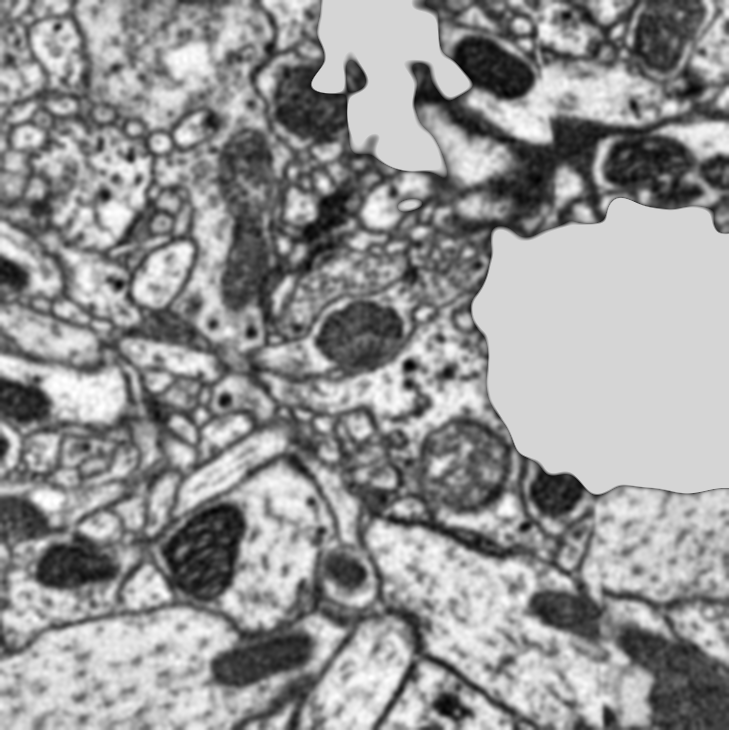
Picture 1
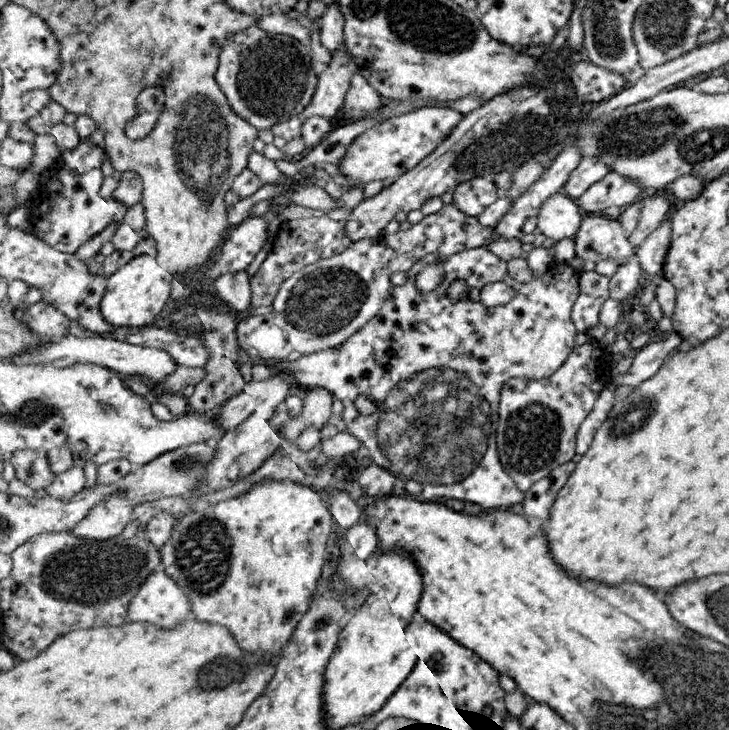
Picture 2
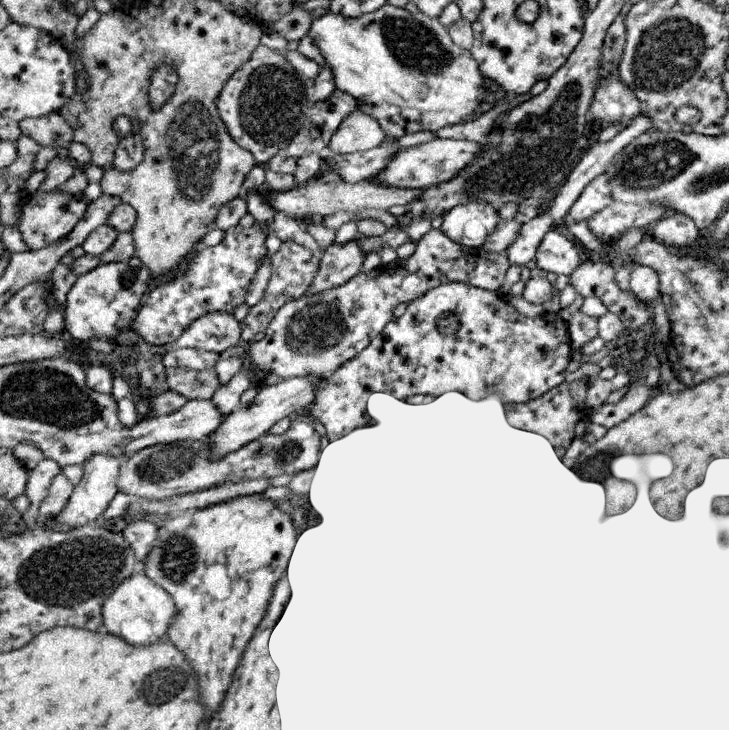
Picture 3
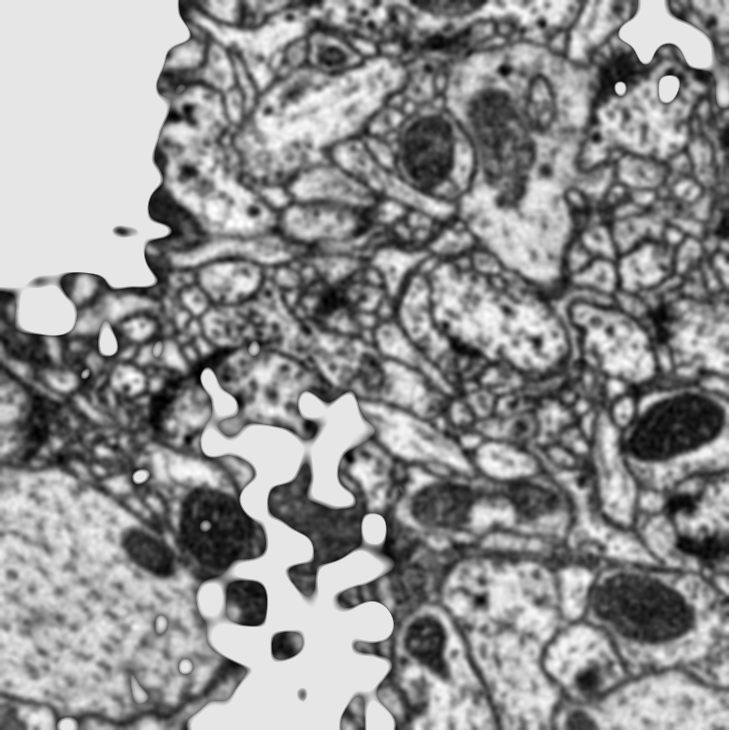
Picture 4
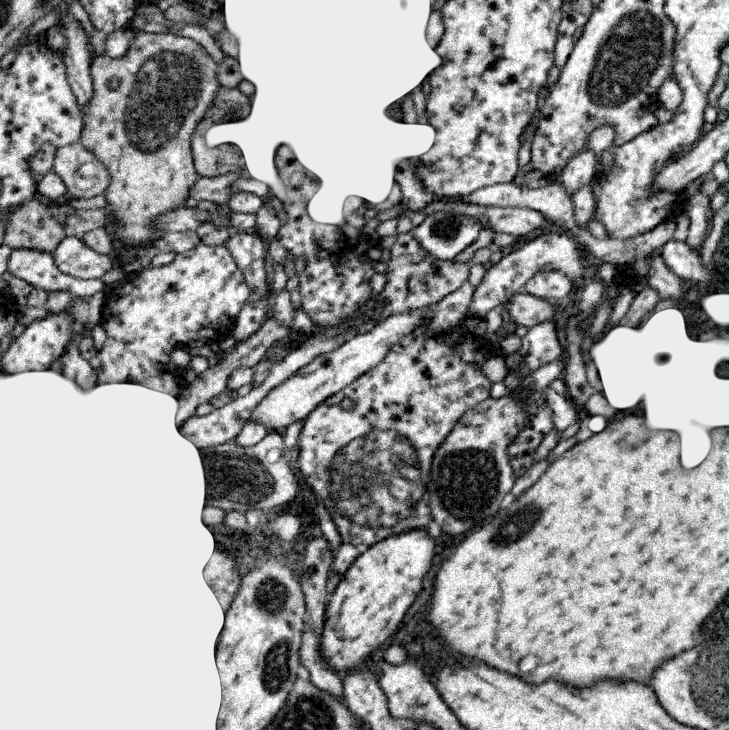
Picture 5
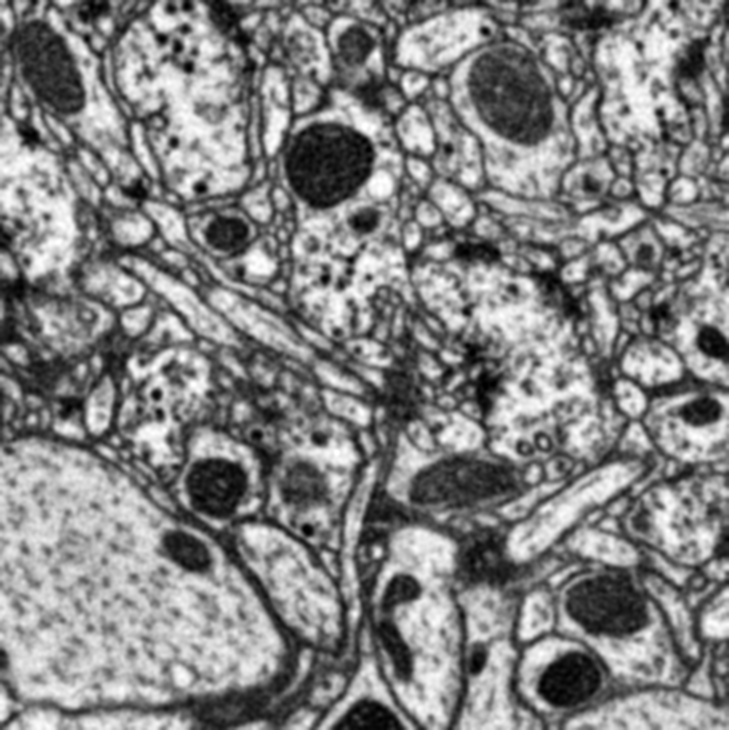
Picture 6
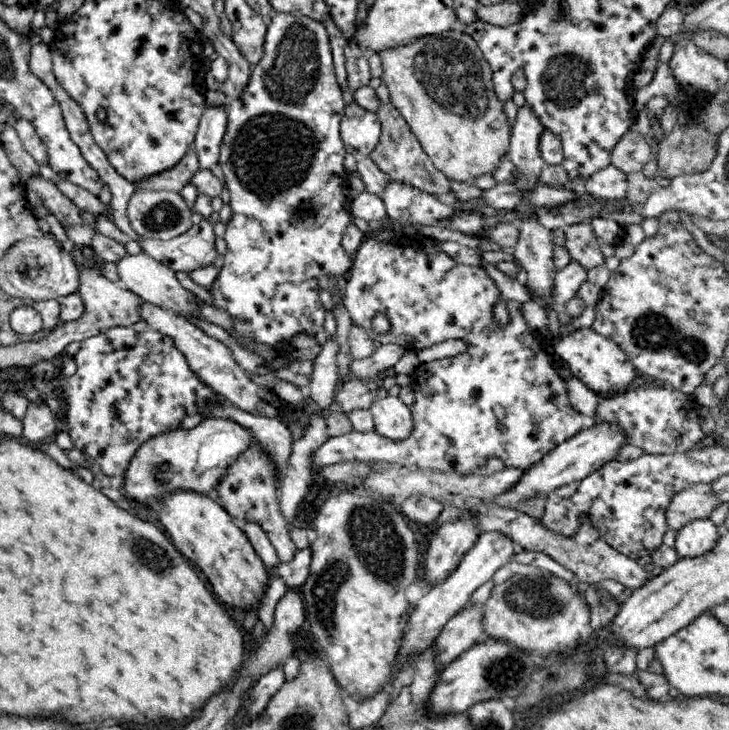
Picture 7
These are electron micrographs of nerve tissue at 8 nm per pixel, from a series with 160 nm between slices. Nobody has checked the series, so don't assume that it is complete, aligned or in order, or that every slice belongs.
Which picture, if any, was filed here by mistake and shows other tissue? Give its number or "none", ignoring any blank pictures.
none

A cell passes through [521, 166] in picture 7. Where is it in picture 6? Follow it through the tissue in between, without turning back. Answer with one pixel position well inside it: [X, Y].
[590, 142]

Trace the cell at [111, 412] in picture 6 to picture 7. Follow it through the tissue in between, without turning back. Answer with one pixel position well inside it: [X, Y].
[38, 422]

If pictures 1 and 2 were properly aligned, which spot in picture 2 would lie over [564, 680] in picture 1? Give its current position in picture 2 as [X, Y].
[553, 633]

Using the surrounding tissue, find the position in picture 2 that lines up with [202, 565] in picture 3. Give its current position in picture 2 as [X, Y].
[236, 563]

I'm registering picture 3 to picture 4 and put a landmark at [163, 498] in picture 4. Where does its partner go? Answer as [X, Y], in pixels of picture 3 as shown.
[557, 435]

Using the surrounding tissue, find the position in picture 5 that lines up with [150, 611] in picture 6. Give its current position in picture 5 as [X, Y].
[532, 602]

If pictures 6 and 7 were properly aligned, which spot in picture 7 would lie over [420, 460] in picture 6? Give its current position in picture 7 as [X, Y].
[361, 449]

